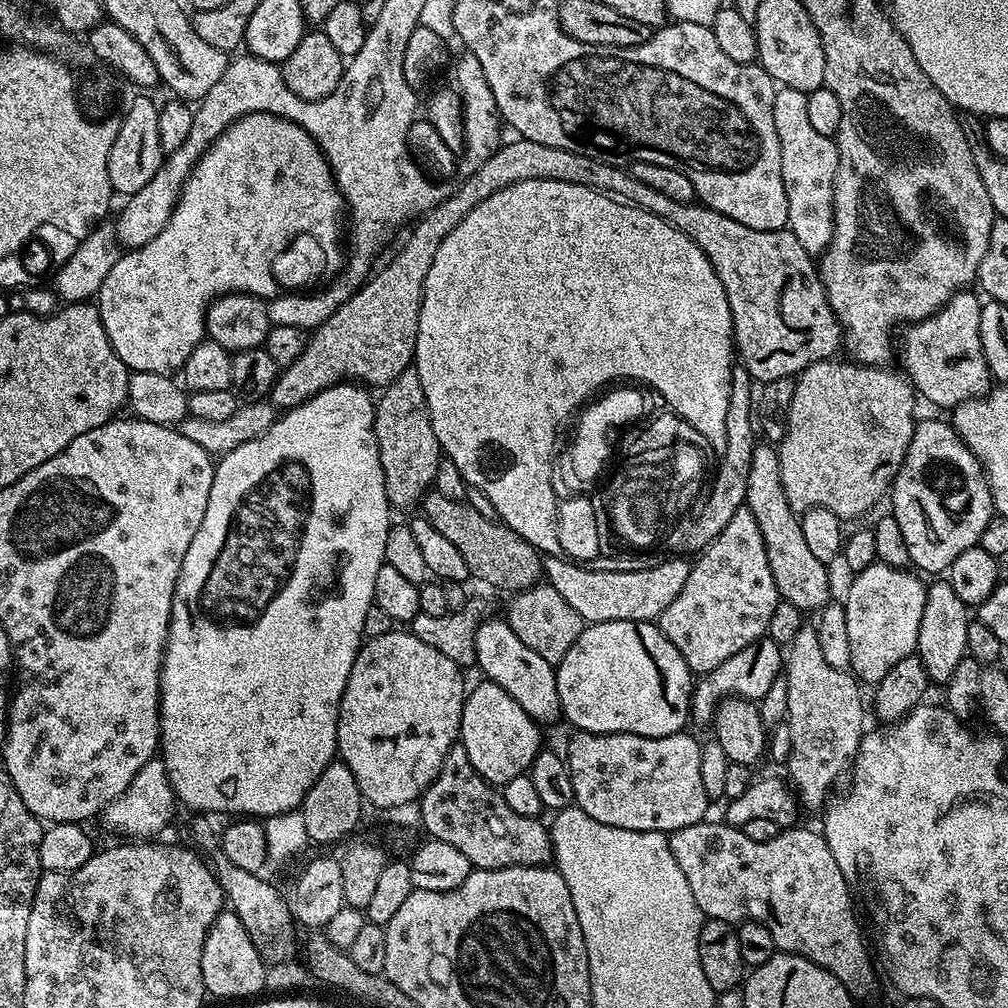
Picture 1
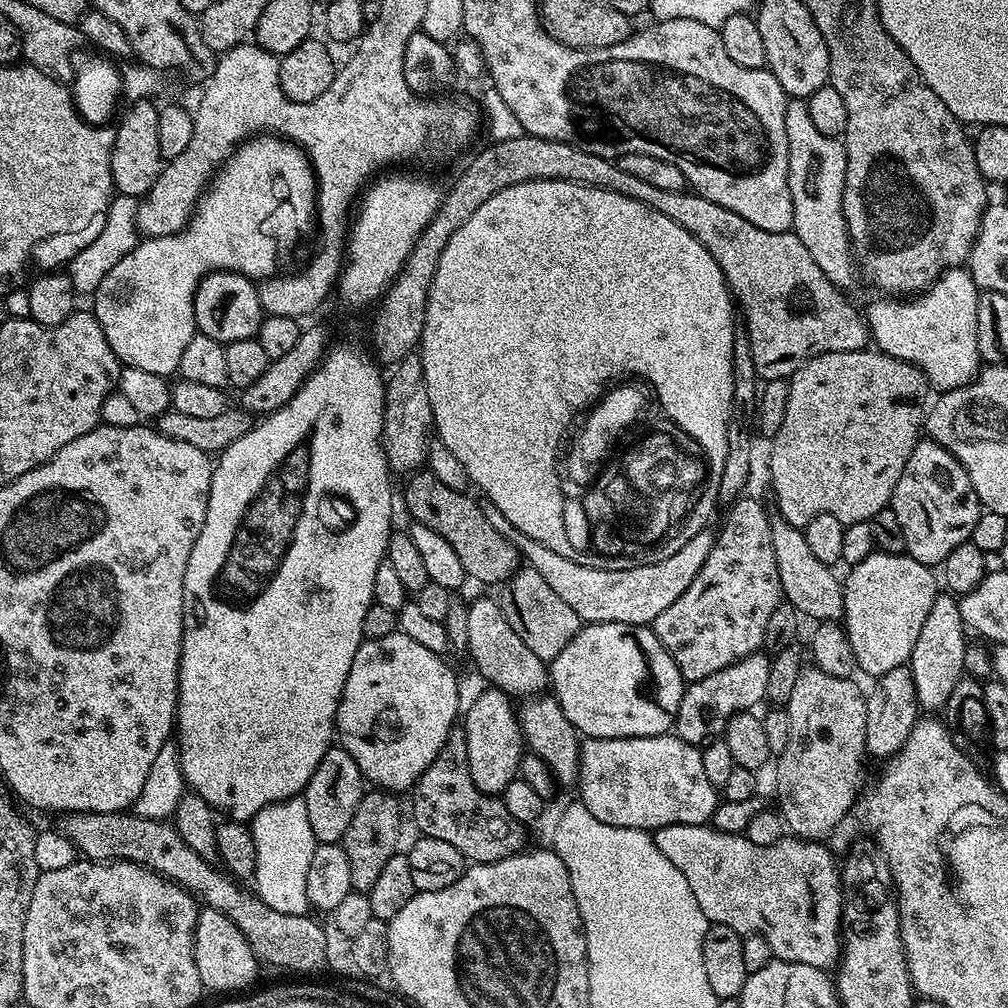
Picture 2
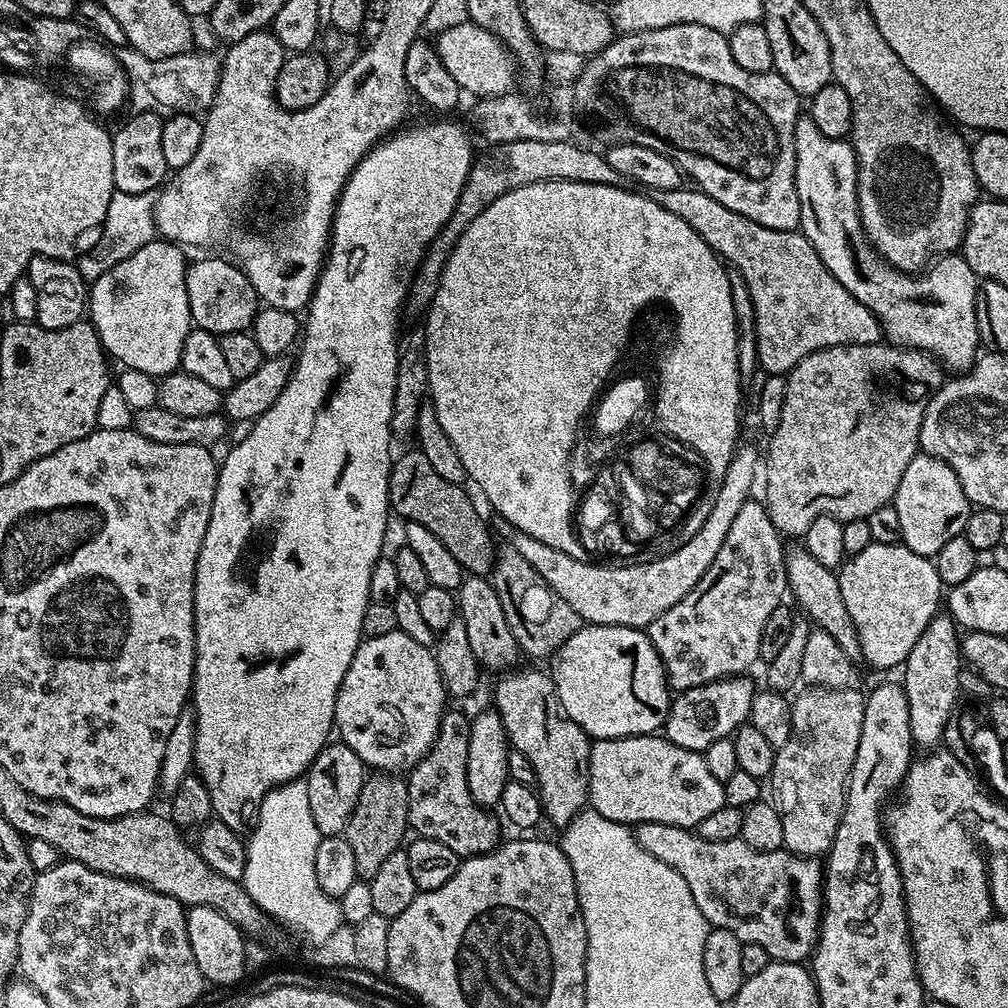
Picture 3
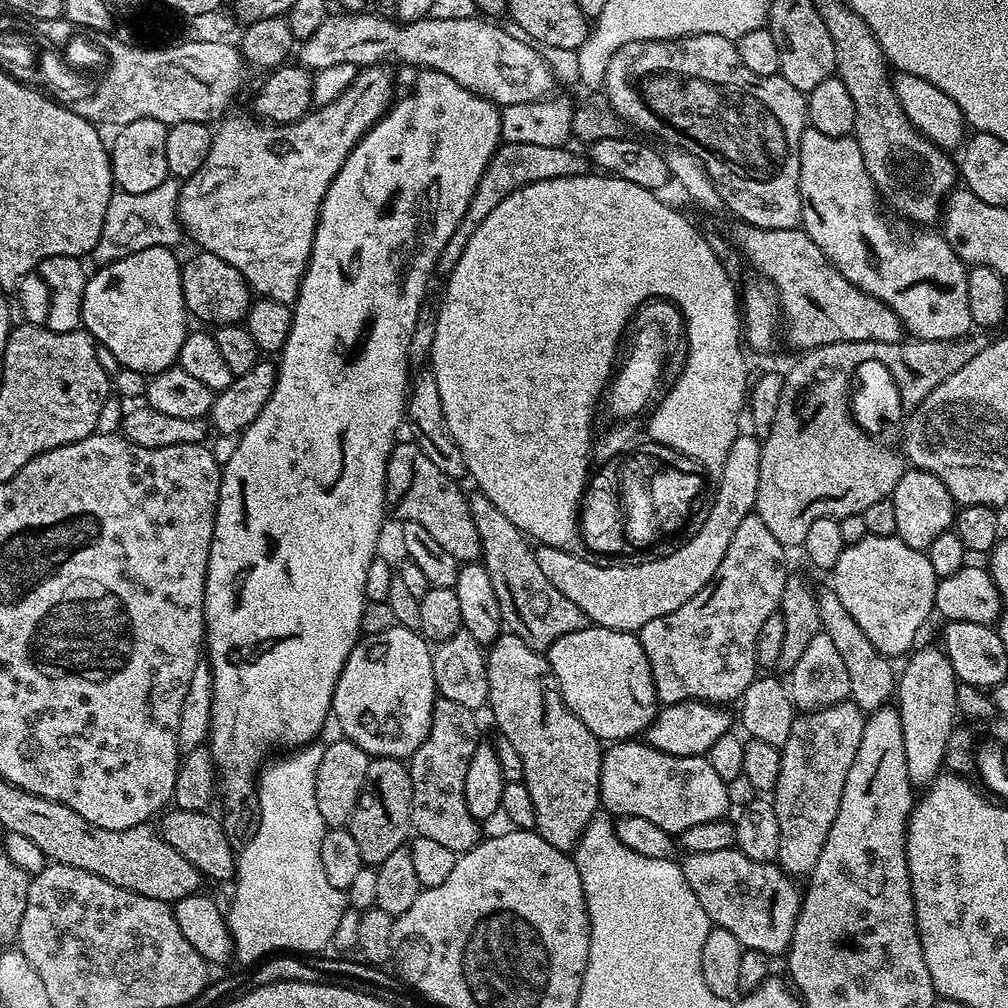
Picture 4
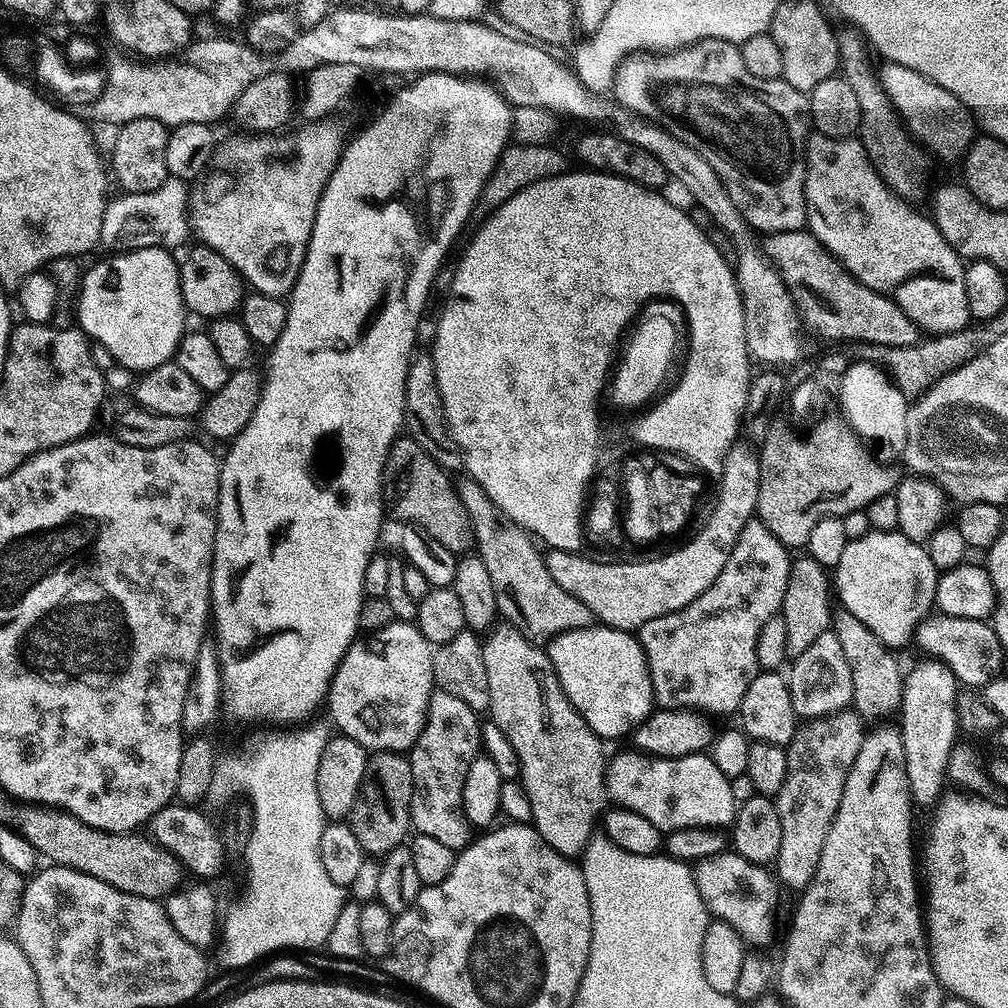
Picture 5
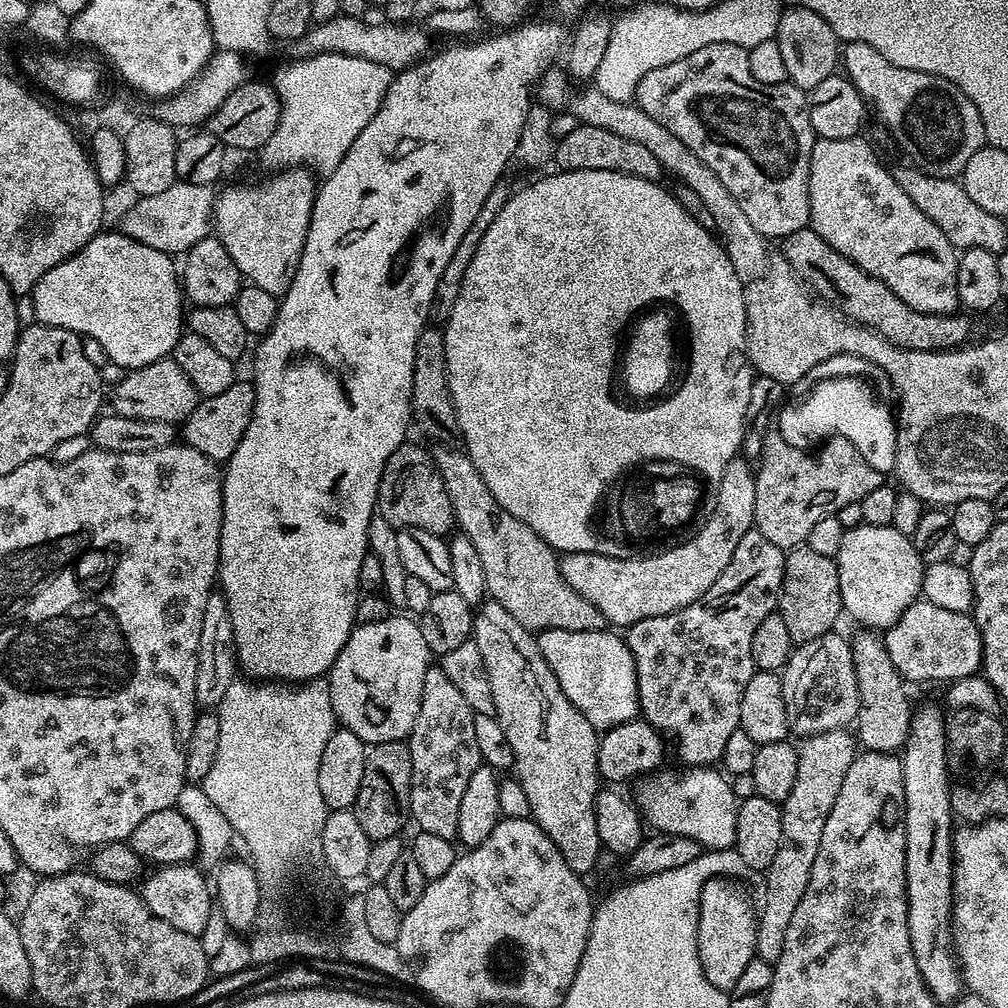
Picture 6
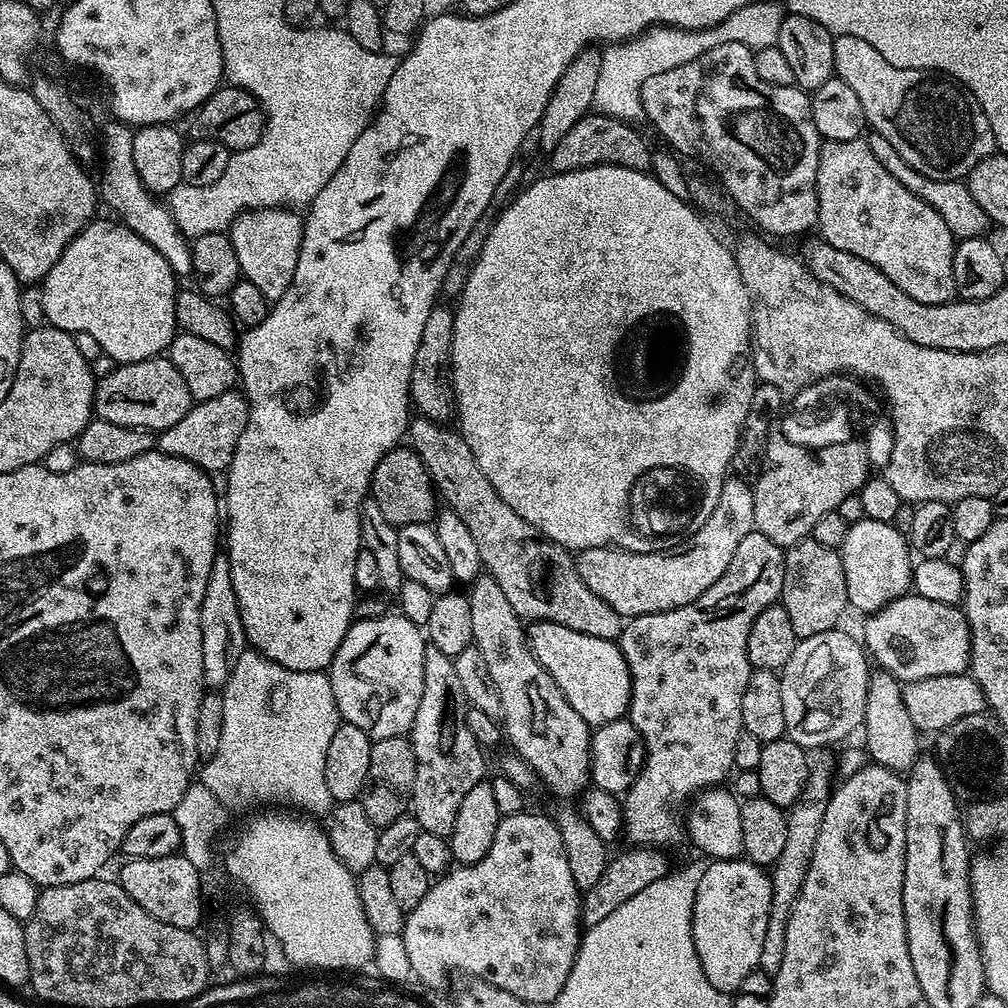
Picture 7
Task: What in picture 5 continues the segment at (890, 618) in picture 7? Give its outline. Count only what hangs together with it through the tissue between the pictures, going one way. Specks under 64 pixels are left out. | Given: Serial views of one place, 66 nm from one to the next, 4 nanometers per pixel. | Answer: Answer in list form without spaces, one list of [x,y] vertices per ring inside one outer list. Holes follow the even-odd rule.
[[[932,614],[921,620],[915,628],[915,642],[925,652],[923,653],[925,657],[945,664],[956,676],[957,681],[969,689],[979,689],[1001,671],[1000,644],[997,642],[996,632],[993,631],[988,620]]]

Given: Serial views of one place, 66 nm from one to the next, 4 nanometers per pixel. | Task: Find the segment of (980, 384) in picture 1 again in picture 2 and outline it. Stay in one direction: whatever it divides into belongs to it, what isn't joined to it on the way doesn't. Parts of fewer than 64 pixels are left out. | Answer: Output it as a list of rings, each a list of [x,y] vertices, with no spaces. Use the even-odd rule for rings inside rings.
[[[961,266],[959,268],[949,268],[947,272],[942,273],[941,276],[924,292],[921,292],[911,298],[893,298],[888,294],[877,295],[877,300],[869,302],[868,312],[866,308],[866,319],[868,321],[871,343],[875,345],[879,351],[884,352],[888,356],[893,356],[899,360],[910,362],[915,366],[915,368],[922,370],[922,374],[927,378],[929,385],[931,385],[935,391],[937,388],[937,393],[943,394],[949,392],[950,390],[954,390],[955,388],[966,386],[975,380],[976,373],[979,372],[982,367],[982,361],[980,355],[978,354],[978,298],[980,297],[980,293],[981,289],[977,288],[974,278],[969,274],[967,267]]]

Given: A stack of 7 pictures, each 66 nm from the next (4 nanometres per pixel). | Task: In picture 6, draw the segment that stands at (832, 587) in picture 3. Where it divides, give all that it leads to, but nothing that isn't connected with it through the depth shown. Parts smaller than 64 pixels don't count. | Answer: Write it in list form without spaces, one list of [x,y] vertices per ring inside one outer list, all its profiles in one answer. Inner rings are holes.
[[[856,630],[850,636],[854,674],[858,678],[858,702],[860,709],[854,721],[854,732],[861,749],[869,752],[899,753],[908,733],[912,731],[913,709],[908,708],[906,681],[890,662],[883,639],[872,630]]]

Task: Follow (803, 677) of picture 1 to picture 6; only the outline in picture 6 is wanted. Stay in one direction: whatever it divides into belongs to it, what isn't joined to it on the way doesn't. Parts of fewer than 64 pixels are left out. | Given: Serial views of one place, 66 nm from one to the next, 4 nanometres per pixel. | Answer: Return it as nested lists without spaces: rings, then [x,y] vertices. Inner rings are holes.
[[[848,728],[826,730],[822,734],[805,736],[799,741],[798,778],[794,790],[780,805],[782,814],[782,834],[784,843],[778,846],[778,855],[770,862],[767,872],[763,873],[764,905],[759,905],[756,917],[756,955],[755,959],[765,960],[775,966],[782,958],[782,946],[786,942],[786,930],[790,927],[790,918],[806,894],[806,882],[810,882],[810,870],[814,858],[818,858],[818,842],[822,842],[822,829],[826,827],[826,818],[834,810],[834,801],[838,790],[842,790],[842,778],[846,770],[858,755],[858,740]]]

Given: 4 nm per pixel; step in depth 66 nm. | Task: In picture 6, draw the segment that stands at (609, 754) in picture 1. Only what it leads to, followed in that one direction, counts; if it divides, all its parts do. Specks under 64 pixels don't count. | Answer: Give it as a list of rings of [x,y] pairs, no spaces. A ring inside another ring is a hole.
[[[688,766],[680,770],[684,772],[657,770],[651,774],[645,774],[639,777],[634,784],[636,787],[635,807],[649,825],[653,824],[653,829],[656,832],[669,832],[686,838],[694,838],[704,850],[731,848],[736,843],[738,801],[732,789],[731,779],[723,771],[717,770],[715,772],[716,770],[712,766]]]

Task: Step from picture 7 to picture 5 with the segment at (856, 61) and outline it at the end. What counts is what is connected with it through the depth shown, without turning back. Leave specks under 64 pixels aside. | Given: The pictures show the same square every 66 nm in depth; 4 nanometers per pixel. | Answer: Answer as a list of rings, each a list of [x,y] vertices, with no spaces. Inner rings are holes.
[[[887,62],[881,65],[880,70],[878,68],[881,90],[892,103],[892,109],[896,111],[909,136],[929,157],[937,156],[948,164],[955,160],[956,163],[963,161],[969,146],[978,135],[978,125],[972,119],[972,111],[953,92],[942,90],[938,82],[918,74],[918,70]]]

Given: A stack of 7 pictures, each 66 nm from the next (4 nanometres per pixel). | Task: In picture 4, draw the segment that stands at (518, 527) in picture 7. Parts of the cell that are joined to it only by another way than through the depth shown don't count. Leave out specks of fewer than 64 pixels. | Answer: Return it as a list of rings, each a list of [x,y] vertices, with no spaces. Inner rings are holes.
[[[473,491],[468,496],[468,505],[474,526],[478,526],[482,562],[490,574],[490,583],[498,598],[500,618],[507,631],[522,638],[522,642],[536,652],[547,653],[548,647],[558,642],[558,638],[589,627],[588,616],[582,614],[582,610],[578,610],[566,594],[561,594],[547,580],[546,574],[542,574],[529,537],[517,530],[514,522],[510,522],[510,518],[506,518],[506,514],[502,514],[502,510],[498,510],[498,506],[494,506],[494,502],[490,502],[490,498],[480,491]]]

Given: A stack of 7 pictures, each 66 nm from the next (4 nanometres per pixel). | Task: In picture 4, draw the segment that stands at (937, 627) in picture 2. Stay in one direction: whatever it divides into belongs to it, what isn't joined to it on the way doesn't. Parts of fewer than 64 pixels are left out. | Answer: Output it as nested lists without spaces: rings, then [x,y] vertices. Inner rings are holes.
[[[943,647],[920,648],[907,657],[908,665],[899,673],[894,693],[900,710],[902,738],[906,746],[906,770],[913,785],[931,785],[945,767],[948,739],[958,720],[956,710],[956,685],[958,683],[952,663]]]

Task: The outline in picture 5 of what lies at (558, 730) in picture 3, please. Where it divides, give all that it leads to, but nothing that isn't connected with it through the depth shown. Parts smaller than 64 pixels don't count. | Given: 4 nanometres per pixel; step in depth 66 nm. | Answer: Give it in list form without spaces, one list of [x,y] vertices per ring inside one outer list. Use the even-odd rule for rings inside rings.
[[[500,622],[483,637],[481,648],[489,683],[487,711],[492,714],[491,723],[506,734],[510,746],[514,746],[514,754],[518,754],[518,779],[526,790],[526,798],[530,798],[531,825],[538,830],[538,834],[542,834],[542,838],[546,838],[546,842],[550,842],[550,846],[554,846],[554,850],[558,850],[558,854],[569,858],[583,857],[606,808],[605,741],[590,730],[590,726],[566,698],[548,653],[539,643],[527,640],[514,625]]]

